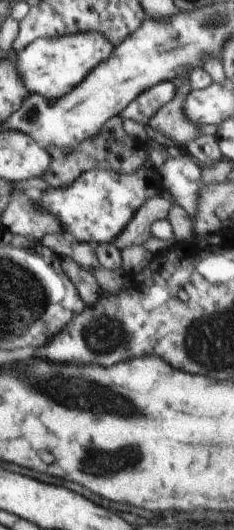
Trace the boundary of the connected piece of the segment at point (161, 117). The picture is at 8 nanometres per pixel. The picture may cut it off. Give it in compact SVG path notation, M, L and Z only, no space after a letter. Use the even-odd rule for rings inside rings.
M188 76L185 78L185 85L177 89L174 98L144 124L150 125L154 130L169 136L178 147L184 149L189 140L198 136L199 125L194 124L184 114L183 104L186 95L190 92Z

